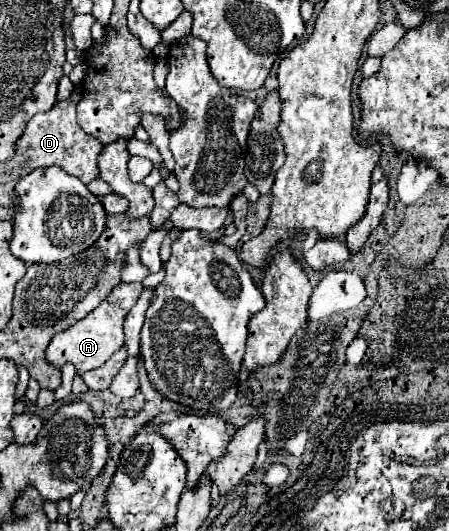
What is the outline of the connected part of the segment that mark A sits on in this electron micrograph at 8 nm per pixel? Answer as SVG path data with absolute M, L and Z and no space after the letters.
M120 282L118 286L114 286L112 292L106 296L106 300L100 302L98 308L94 308L86 318L78 320L76 324L72 324L70 328L58 332L52 338L52 342L50 342L48 350L46 350L48 362L54 364L56 368L62 366L64 362L72 362L76 366L76 372L78 374L84 374L88 370L100 368L124 344L122 324L124 324L126 314L136 304L136 300L138 300L140 294L142 294L142 284L126 284L126 282Z

